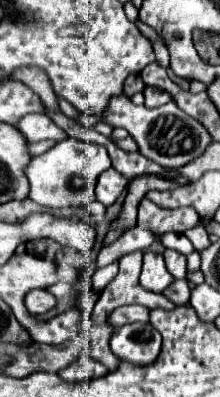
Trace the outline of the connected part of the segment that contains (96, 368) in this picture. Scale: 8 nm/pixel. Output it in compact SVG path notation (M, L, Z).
M80 357L78 361L74 361L72 365L68 365L66 369L62 369L58 375L64 381L90 381L96 377L106 375L108 369L104 369L104 365L100 361L96 361L94 357Z

